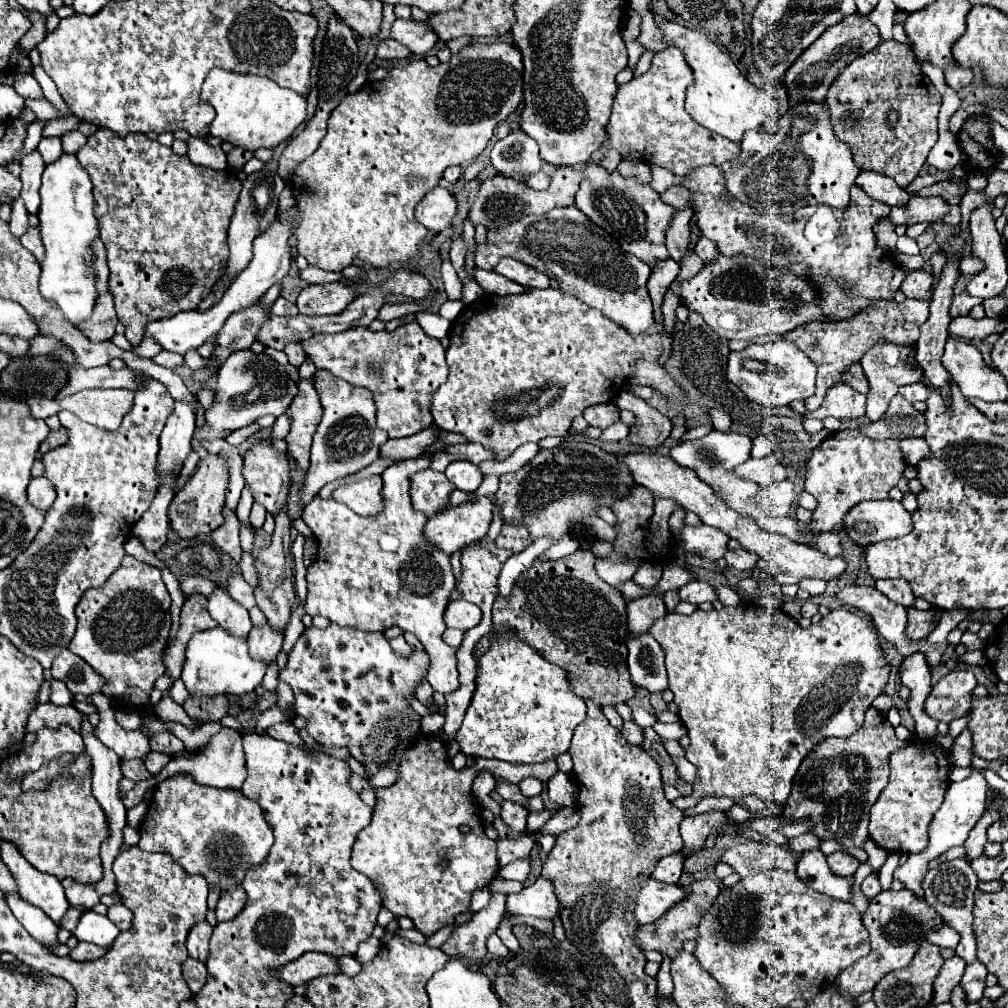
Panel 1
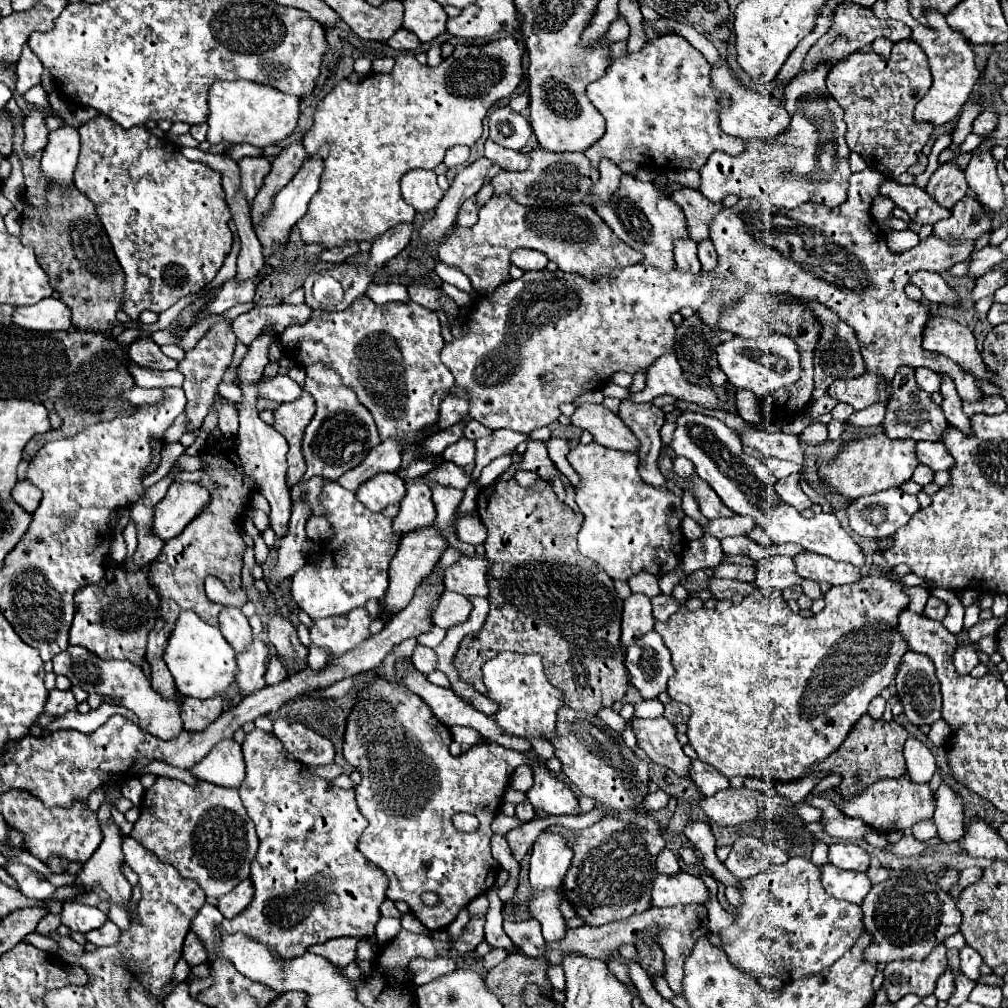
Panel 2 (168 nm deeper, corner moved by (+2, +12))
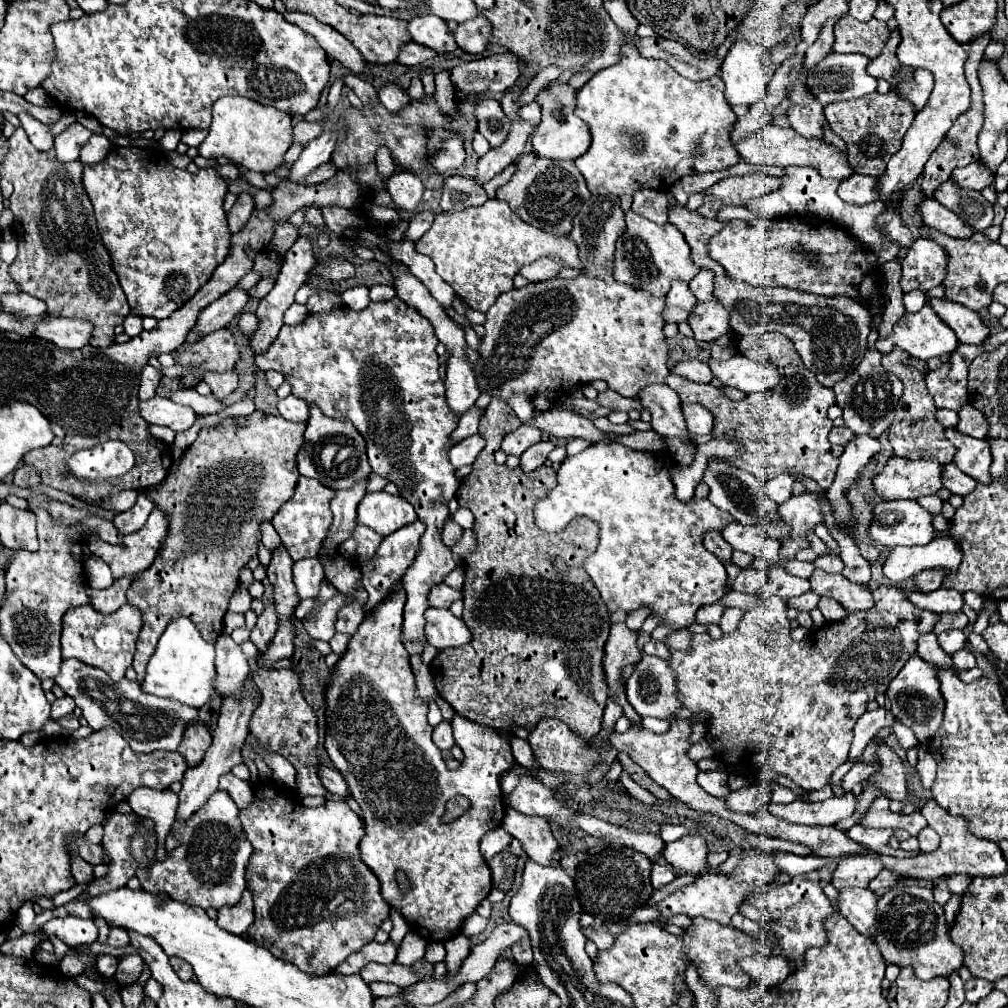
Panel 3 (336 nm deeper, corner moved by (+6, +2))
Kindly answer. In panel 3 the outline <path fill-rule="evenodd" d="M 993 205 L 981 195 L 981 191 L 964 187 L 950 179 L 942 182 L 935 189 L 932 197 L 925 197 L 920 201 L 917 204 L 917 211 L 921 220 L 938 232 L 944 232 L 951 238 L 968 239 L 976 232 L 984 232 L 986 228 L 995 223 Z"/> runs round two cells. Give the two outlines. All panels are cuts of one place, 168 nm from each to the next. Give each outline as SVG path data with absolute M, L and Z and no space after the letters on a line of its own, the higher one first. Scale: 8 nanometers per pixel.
M952 179L942 182L935 189L932 199L957 213L977 233L984 232L995 223L994 204L988 202L981 191L959 185Z
M925 197L917 204L918 213L924 223L928 223L931 228L944 232L951 238L968 239L975 234L975 229L961 220L957 213L951 212L932 197Z

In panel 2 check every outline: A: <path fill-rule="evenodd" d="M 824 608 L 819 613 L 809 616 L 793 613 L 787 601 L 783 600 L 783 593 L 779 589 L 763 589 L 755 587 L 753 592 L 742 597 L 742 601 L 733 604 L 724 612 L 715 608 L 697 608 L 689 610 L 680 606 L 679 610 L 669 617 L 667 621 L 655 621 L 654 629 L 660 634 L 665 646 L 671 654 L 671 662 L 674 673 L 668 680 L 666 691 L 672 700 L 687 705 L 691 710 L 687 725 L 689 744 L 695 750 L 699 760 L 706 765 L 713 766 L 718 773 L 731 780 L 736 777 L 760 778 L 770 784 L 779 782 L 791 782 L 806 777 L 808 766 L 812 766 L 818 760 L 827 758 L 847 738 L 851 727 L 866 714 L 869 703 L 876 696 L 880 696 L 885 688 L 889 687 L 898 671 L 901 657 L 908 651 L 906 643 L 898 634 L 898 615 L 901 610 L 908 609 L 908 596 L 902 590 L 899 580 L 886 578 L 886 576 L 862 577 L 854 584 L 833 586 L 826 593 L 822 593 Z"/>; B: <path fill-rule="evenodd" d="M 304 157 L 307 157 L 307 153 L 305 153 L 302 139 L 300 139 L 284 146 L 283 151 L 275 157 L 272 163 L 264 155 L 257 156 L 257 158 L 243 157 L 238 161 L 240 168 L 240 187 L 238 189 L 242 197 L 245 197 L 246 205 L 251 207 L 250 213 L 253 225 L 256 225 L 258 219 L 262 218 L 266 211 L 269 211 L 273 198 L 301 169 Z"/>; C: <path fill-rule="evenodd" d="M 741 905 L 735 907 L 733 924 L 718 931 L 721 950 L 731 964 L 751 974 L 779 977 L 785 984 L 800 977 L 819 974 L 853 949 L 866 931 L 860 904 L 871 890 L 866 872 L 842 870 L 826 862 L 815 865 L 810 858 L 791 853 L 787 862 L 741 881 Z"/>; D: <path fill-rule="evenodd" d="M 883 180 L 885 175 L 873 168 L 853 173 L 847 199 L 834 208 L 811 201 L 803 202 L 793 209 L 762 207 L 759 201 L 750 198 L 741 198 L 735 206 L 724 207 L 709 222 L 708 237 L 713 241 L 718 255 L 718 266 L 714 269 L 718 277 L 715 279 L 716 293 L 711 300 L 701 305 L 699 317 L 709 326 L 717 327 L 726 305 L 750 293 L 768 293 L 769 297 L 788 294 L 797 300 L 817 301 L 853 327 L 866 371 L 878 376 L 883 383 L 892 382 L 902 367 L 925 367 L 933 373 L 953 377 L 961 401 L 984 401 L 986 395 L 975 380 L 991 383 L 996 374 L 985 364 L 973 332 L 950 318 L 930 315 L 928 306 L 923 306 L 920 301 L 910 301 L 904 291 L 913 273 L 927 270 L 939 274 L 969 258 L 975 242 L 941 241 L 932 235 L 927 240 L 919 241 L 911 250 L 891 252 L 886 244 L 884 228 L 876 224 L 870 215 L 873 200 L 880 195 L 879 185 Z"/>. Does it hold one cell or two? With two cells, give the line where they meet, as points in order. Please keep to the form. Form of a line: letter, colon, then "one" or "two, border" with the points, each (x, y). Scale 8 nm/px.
A: one
B: two, border (272, 163), (262, 186), (252, 200), (251, 207)
C: two, border (819, 866), (820, 882), (828, 893), (838, 899), (859, 905)
D: two, border (929, 314), (921, 332), (921, 344), (930, 352), (940, 353), (952, 359), (974, 380)

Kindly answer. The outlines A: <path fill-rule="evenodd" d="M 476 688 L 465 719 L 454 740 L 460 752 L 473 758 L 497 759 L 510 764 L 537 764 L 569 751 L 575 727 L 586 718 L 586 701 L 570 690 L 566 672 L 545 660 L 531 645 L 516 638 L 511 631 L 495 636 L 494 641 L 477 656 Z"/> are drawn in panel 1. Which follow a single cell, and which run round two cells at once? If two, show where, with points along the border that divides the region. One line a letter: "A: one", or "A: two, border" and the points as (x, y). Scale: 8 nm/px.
A: one

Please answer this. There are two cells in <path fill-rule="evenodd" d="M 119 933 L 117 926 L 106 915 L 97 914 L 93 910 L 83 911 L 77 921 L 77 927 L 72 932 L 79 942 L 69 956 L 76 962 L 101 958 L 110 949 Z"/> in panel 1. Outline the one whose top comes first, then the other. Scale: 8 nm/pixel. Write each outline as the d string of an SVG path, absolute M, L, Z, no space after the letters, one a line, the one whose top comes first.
M87 910L81 914L72 935L77 937L79 941L110 949L119 933L117 926L106 915L103 916L93 912L93 910Z
M79 941L77 946L71 950L69 956L76 962L87 962L103 957L107 951L108 949L104 949L101 946L96 946L95 944L89 942Z

